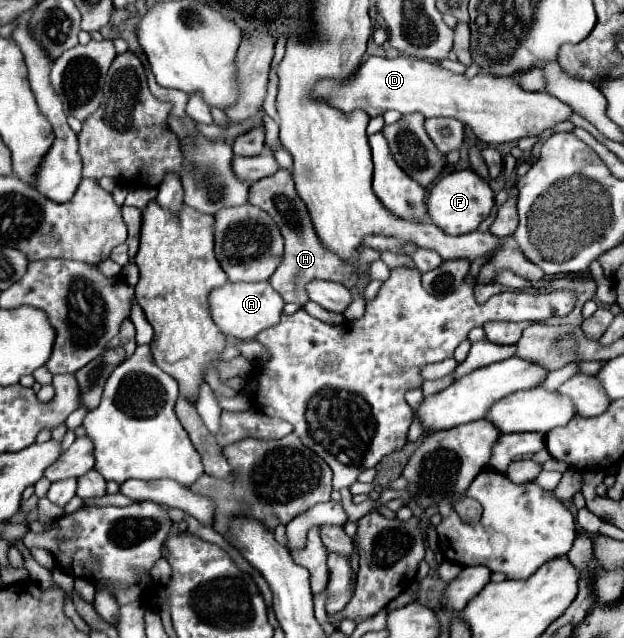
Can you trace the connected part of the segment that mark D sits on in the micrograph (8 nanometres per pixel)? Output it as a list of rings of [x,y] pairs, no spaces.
[[[370,56],[360,64],[356,76],[350,80],[320,80],[314,96],[328,100],[342,112],[362,108],[372,118],[382,116],[386,110],[398,110],[400,114],[420,112],[426,118],[450,116],[464,122],[478,140],[488,144],[538,136],[542,130],[568,120],[572,112],[568,104],[546,92],[522,90],[514,78],[476,74],[472,80],[468,80],[462,74],[452,74],[440,68],[436,62],[404,56],[392,60]]]

